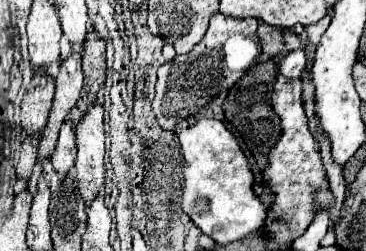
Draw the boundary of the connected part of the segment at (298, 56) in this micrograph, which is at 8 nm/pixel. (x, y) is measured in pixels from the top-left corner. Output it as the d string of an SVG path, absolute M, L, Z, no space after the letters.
M296 49L290 51L282 61L278 61L278 71L290 79L294 77L302 77L302 73L306 71L306 53L304 49Z

